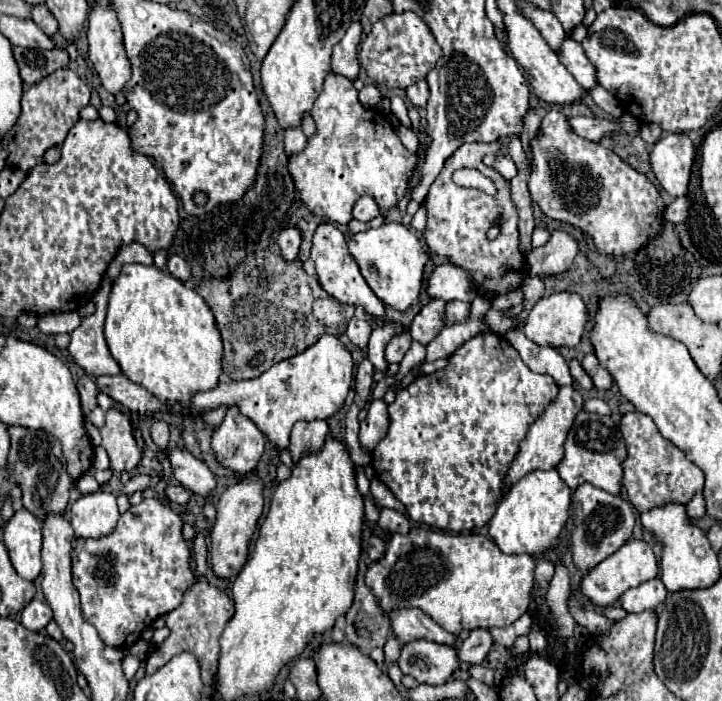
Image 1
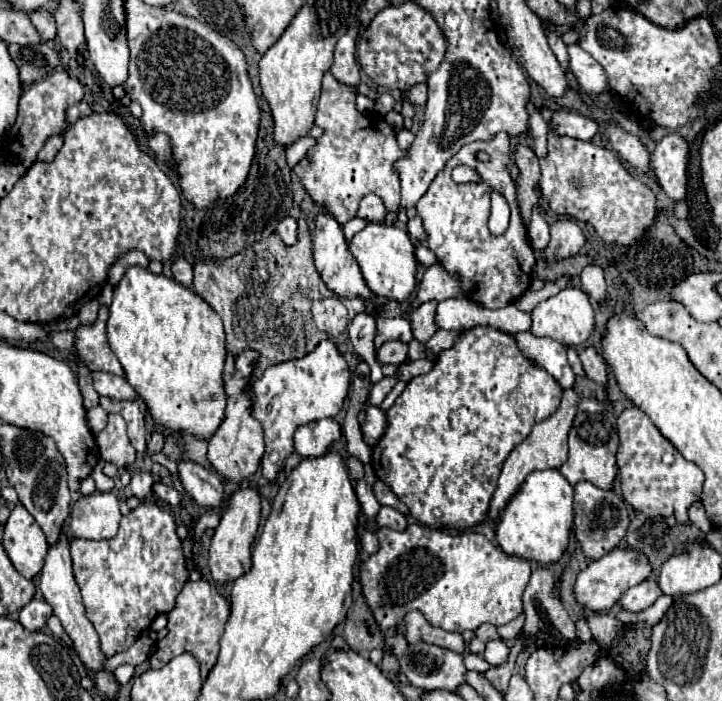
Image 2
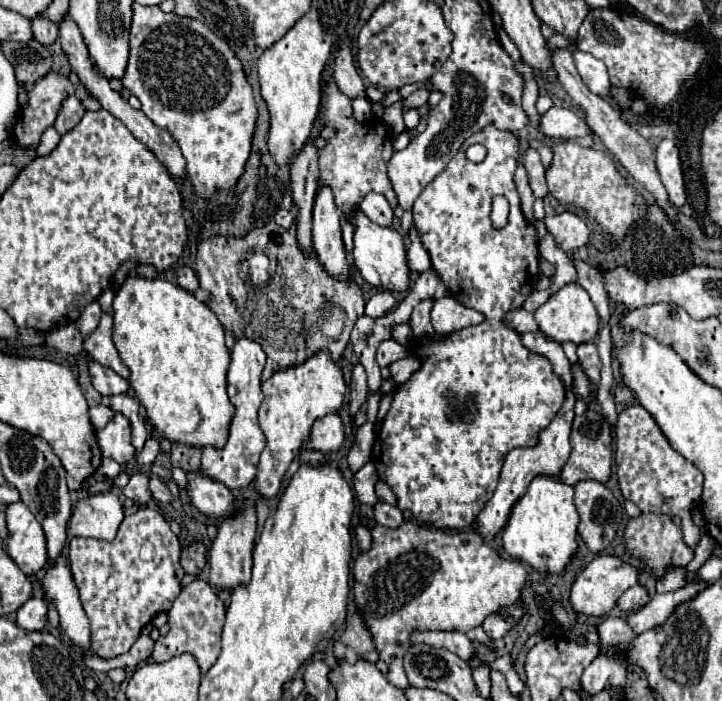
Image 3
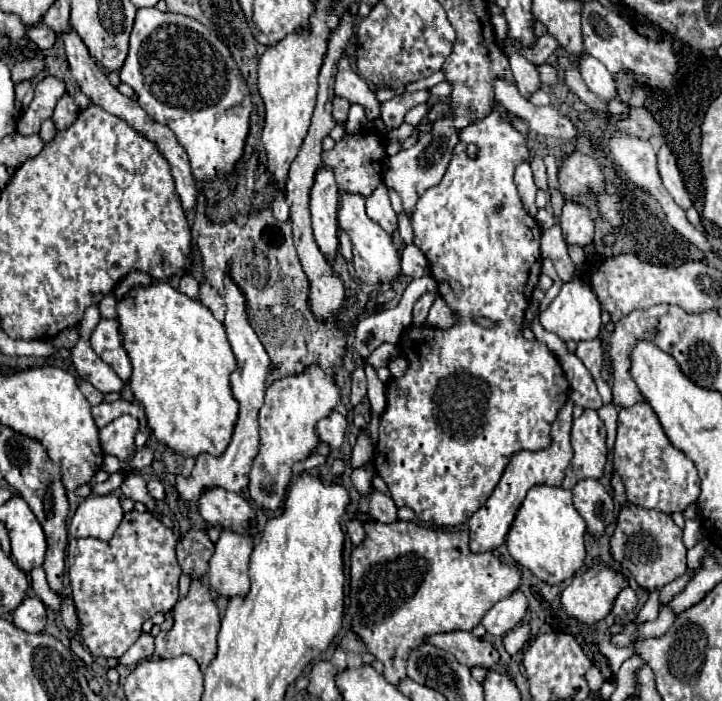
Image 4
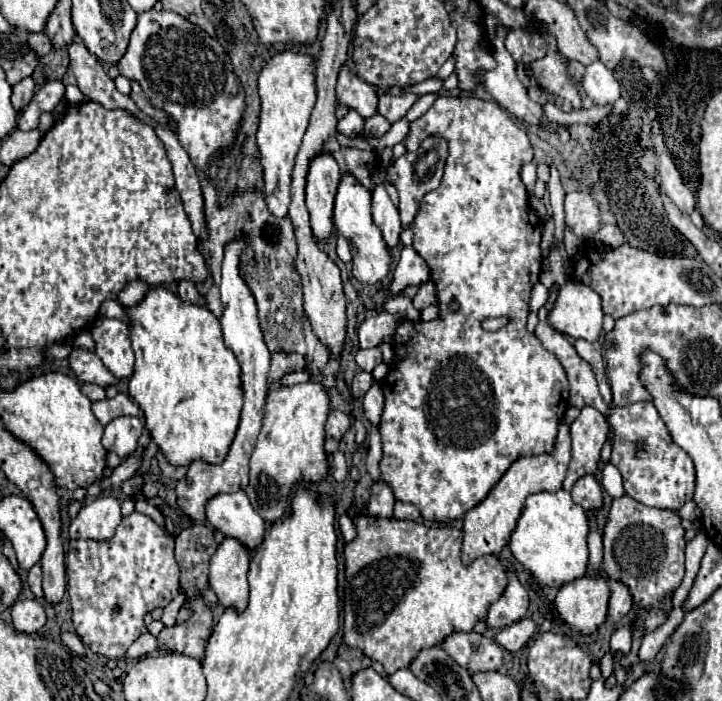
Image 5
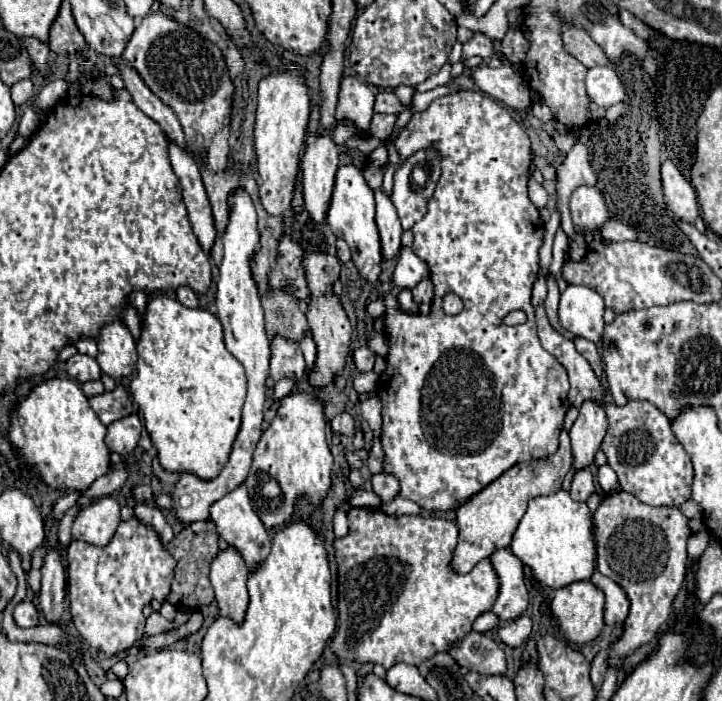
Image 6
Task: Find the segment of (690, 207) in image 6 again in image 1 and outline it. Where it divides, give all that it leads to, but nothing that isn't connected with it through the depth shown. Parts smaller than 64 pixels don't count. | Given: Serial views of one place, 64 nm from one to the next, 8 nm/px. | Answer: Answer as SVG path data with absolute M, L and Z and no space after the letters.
M666 134L654 144L650 152L650 164L660 186L670 196L684 196L694 164L692 140L686 134Z

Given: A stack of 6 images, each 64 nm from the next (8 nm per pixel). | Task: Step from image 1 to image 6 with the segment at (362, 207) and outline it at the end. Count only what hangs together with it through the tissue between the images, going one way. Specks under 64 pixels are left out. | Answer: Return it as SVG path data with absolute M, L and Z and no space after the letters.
M376 190L376 224L380 232L380 244L382 244L382 256L384 260L396 258L400 252L400 236L402 226L396 216L396 210L392 208L392 202L382 190Z

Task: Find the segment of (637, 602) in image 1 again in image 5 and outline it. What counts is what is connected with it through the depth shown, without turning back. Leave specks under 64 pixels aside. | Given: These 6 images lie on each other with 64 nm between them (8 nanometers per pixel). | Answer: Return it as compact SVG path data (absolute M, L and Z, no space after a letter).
M608 580L610 586L610 602L608 602L608 620L612 622L620 622L622 616L630 614L632 610L632 596L628 592L628 588L624 588L624 584L616 582L616 580Z

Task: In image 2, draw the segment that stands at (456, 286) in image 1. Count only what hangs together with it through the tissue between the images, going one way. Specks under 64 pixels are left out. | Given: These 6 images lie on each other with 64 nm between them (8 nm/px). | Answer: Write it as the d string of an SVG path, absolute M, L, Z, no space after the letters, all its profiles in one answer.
M434 264L424 272L424 278L418 284L418 292L412 300L412 308L416 308L422 302L428 302L428 300L440 302L440 300L454 298L454 296L458 298L464 294L460 292L460 288L456 288L456 280L452 280L452 276L448 276L448 272L444 272L444 268Z

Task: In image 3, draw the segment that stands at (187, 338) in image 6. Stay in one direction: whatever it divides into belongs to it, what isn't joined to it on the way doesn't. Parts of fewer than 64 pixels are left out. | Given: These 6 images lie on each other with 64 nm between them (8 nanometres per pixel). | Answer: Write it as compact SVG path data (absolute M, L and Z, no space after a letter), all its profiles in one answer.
M126 278L114 298L114 344L120 358L130 368L128 382L158 436L194 448L222 448L226 444L228 428L234 416L234 404L226 394L230 352L224 342L224 326L204 302L164 278Z

